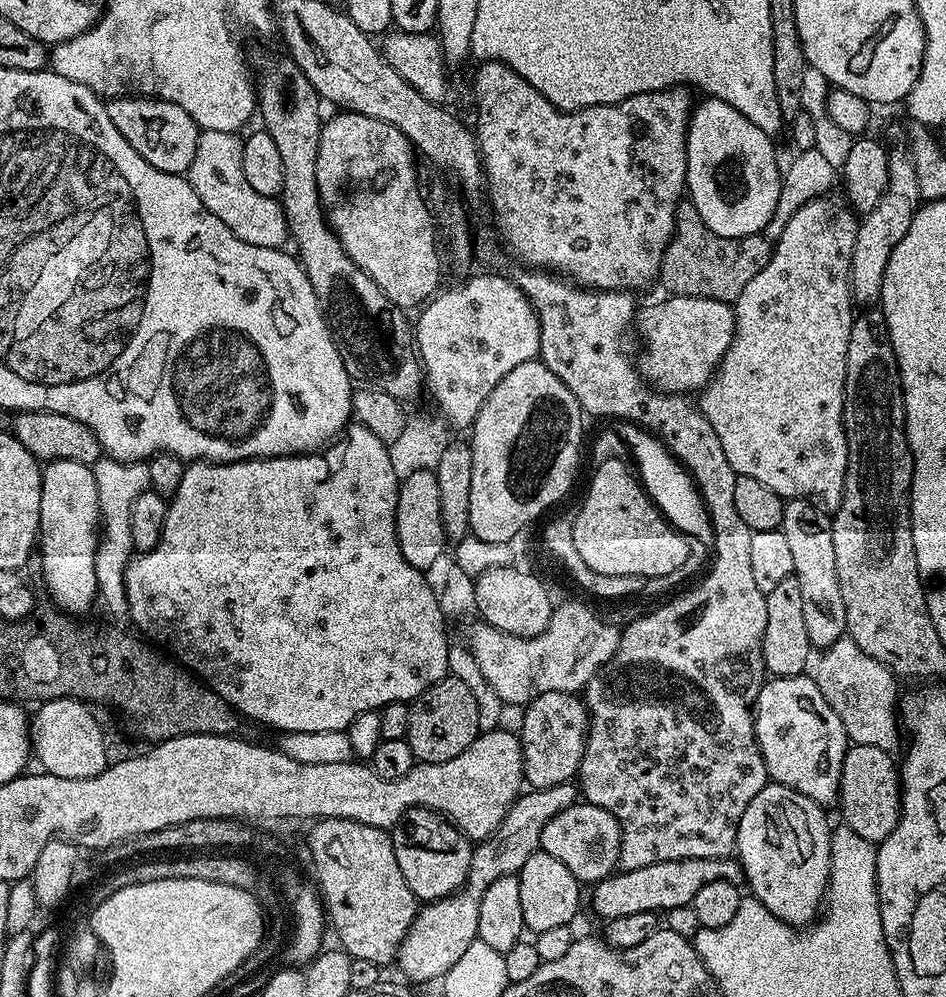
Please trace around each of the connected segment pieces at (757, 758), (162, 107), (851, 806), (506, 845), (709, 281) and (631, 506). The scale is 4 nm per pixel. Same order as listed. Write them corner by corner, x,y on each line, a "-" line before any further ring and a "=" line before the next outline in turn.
525,267
520,271
524,272
515,273
514,276
516,285
526,293
532,309
540,317
540,355
538,357
540,363
554,370
554,374
558,374
558,378
566,382
566,390
574,394
581,409
589,417
590,415
617,416
617,421
631,421
659,437
668,451
679,460
692,477
693,483
696,484
704,500
709,522
716,536
714,559
711,561
712,569
710,569
711,564
707,569
708,577
697,588
690,589
685,596
680,596
677,600
672,600
669,604
664,604
661,608
656,608
653,612
638,617
633,624
623,625
620,645
612,655
612,660
603,670
597,672
596,677
588,683
587,688
583,689
582,699
590,713
590,719
588,721
588,739
584,741
584,757
578,773
579,791
587,803
606,810
619,822
620,859
618,864
621,869
638,870
654,862
670,862
686,858
731,857
736,847
736,835
738,826
742,822
742,814
746,814
746,806
750,806
750,802
754,802
754,794
758,794
758,790
762,790
764,785
769,783
766,762
762,758
762,750
756,741
756,717
754,715
754,705
760,693
760,687
763,686
766,679
762,658
762,634
766,630
766,594
758,590
754,582
754,573
750,571
750,538
753,533
746,526
746,522
742,522
738,509
734,507
736,472
730,466
730,462
726,462
726,454
722,454
722,442
718,442
718,436
714,434
710,422
701,414
699,407
693,401
691,404
688,401
691,399
687,395
657,392
655,387
646,386
633,357
632,360
628,357
632,352
632,340
634,344
634,321
638,311
638,304
632,301
633,293
631,291
601,292
595,288
577,286
551,271
539,268
=
122,96
109,99
106,107
118,134
122,134
122,138
126,138
126,142
130,142
130,146
150,162
150,166
163,172
187,173
190,162
194,162
201,129
197,128
194,118
182,110
182,106
147,96
=
849,743
844,752
842,762
842,778
840,779
840,795
838,809
844,815
843,823
853,835
860,840
868,841
869,845
878,846
898,826
900,821
900,805
902,803
902,785
897,761
892,761
893,753
886,748
878,746
862,746
=
572,782
528,790
517,796
504,821
488,835
488,839
479,841
473,847
468,879
461,888
447,898
425,903
417,911
395,958
395,963
400,964
401,970
409,976
409,981
439,981
450,970
450,966
454,966
454,962
466,954
470,942
478,939
478,910
482,906
482,894
486,894
488,884
503,876
519,873
520,868
526,866
526,858
538,851
546,822
550,822
554,814
577,803
577,800
578,788
=
681,199
676,207
676,221
672,240
660,263
659,283
664,283
674,296
697,296
715,300
735,301
738,281
754,278
766,262
770,262
774,244
763,234
743,236
742,238
722,238
702,222
698,210
691,199
=
610,460
595,465
596,473
588,484
588,493
580,504
580,513
576,512
574,516
574,550
578,550
582,562
586,562
586,566
598,574
645,578
665,576
686,562
690,540
665,520
663,513
645,492
644,485
634,475
633,469
628,469
626,465
624,460

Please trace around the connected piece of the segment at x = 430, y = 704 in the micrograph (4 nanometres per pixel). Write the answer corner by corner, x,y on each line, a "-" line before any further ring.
451,674
411,701
408,709
410,722
406,739
421,764
450,762
450,758
458,758
458,754
470,747
481,733
478,726
478,702
474,702
470,686
465,686
457,676

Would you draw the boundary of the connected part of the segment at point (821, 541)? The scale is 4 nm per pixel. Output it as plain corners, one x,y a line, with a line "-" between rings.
792,498
784,506
782,531
790,545
790,555
794,557
792,570
802,590
806,634
810,634
813,649
826,649
838,642
846,632
846,606
842,602
842,590
838,586
838,566
834,566
831,519
811,499

